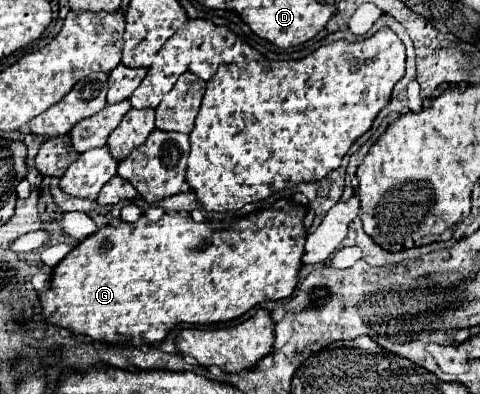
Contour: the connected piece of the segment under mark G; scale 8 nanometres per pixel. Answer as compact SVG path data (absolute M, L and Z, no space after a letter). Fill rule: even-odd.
M280 199L264 211L234 221L228 229L212 227L208 221L196 223L182 213L164 213L158 223L150 223L146 215L142 215L136 223L120 221L118 225L106 225L80 241L54 267L50 291L40 295L42 315L54 325L70 329L74 335L128 345L158 343L178 323L210 325L236 319L256 303L286 299L294 293L308 235L304 217L304 205L292 199Z

